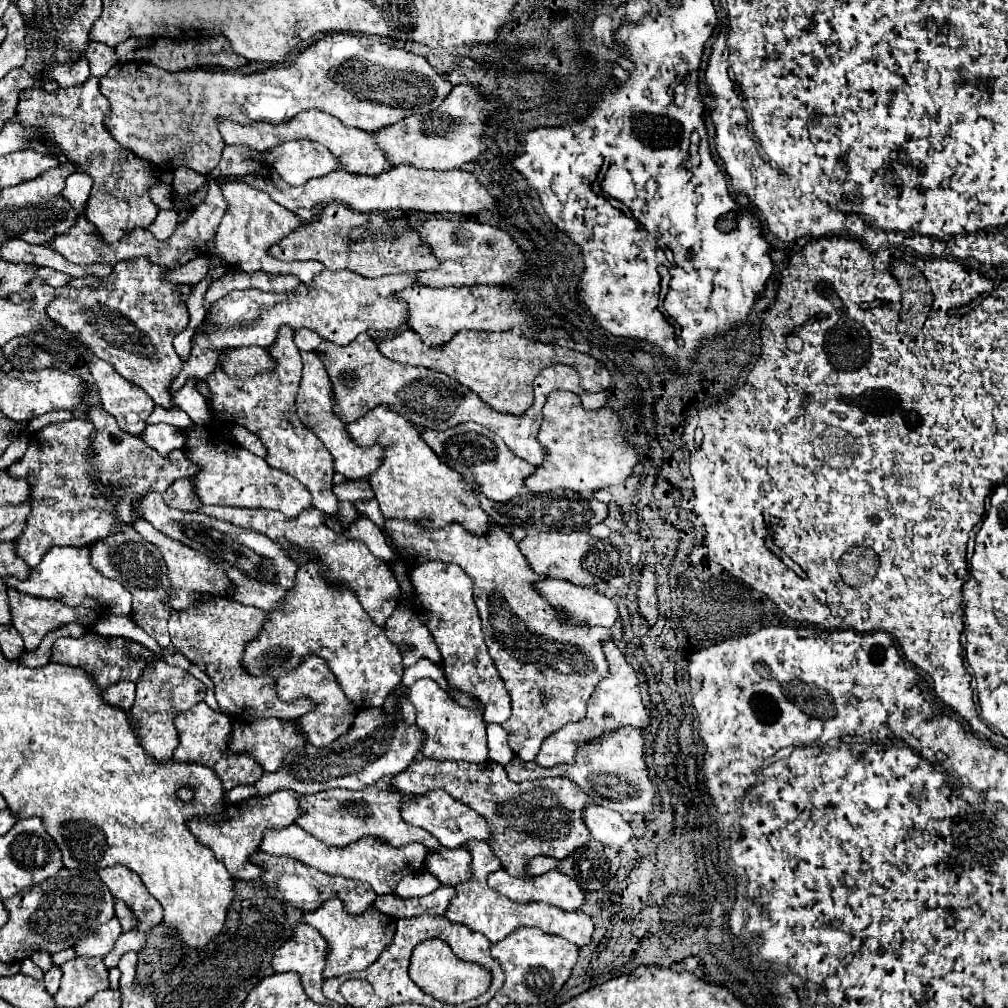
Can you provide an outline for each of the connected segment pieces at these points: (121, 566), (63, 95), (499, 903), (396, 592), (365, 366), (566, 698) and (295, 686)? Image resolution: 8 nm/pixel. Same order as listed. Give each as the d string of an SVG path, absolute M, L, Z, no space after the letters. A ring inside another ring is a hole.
M126 528L126 532L114 532L102 540L96 540L96 544L90 546L90 560L94 568L98 568L98 572L102 572L110 580L118 580L126 590L130 590L130 594L134 596L134 614L138 618L138 626L146 634L150 634L162 648L170 646L166 628L172 610L166 594L170 584L166 568L162 568L162 560L158 566L158 550L150 542L142 540L142 536L134 532L134 528ZM152 556L156 556L156 560L152 560Z
M92 76L78 86L60 88L58 94L50 94L40 88L26 88L20 92L16 108L20 124L30 134L40 136L44 142L54 142L60 158L78 164L78 172L84 172L94 180L86 218L94 224L98 236L106 244L114 244L126 236L126 232L132 232L134 228L148 228L154 222L158 208L152 204L148 188L158 182L158 176L152 172L152 164L148 160L128 152L110 136L102 122L108 110L110 104L98 90L98 78Z
M470 840L470 844L466 844L466 848L470 848L470 854L472 854L472 862L470 862L472 878L466 884L456 886L456 896L454 896L454 900L450 900L450 908L446 910L446 916L452 922L464 924L474 932L486 934L490 942L502 940L504 936L508 936L512 930L516 930L520 926L540 928L546 934L560 936L560 938L564 938L568 942L574 942L578 946L584 946L584 944L590 942L594 924L592 924L588 914L584 914L580 910L566 912L566 910L554 908L550 904L518 904L518 902L508 900L506 896L494 892L486 882L488 874L500 868L500 862L496 860L490 846L484 840Z
M200 506L196 512L202 512L204 516L230 522L238 528L250 528L258 530L270 540L274 540L278 546L288 552L288 556L298 564L298 568L306 566L308 562L316 560L320 564L320 576L326 578L326 584L332 584L332 588L338 590L350 590L358 598L362 610L370 616L370 620L384 628L388 616L394 612L400 600L400 586L394 582L394 576L390 568L372 556L372 552L366 548L366 544L358 540L346 540L344 536L336 534L332 528L324 524L328 518L316 508L304 510L298 518L290 520L288 516L282 516L282 512L276 510L246 510L246 508L226 508L226 506ZM312 550L316 556L308 554Z
M358 334L354 342L348 346L336 346L332 342L322 342L318 346L318 358L326 366L326 372L332 380L332 398L334 398L334 414L342 418L342 422L350 424L354 420L360 420L366 416L372 408L386 404L390 410L398 412L400 416L406 416L414 426L418 428L432 428L432 430L448 430L462 422L476 422L492 432L496 432L506 446L520 456L522 460L538 466L544 460L544 450L536 440L538 428L542 424L542 406L550 392L554 390L567 390L581 396L585 393L578 384L578 374L574 368L566 364L556 364L534 380L534 404L526 410L526 414L514 416L514 414L500 414L492 410L488 404L484 404L472 390L464 388L450 376L442 372L434 372L422 366L404 366L394 364L392 360L384 358L378 352L376 342L368 334Z
M388 518L384 522L382 532L394 542L398 554L412 568L426 560L454 562L474 580L474 600L480 612L484 640L512 698L512 714L502 724L502 728L508 732L508 744L516 756L520 756L522 760L534 760L544 738L560 730L564 724L584 718L588 698L592 696L602 676L608 674L608 662L602 652L602 640L610 640L610 630L574 628L570 624L560 624L552 606L532 588L532 582L542 580L542 576L530 570L526 558L518 550L518 542L508 532L502 532L498 524L490 524L490 532L486 532L486 536L470 536L470 532L462 528L462 524L448 524L440 530L426 530L418 522L396 518Z
M318 656L306 658L304 664L298 666L294 672L282 676L282 680L276 682L276 694L280 696L282 702L294 702L300 698L308 698L314 702L314 708L306 716L300 716L296 720L298 732L306 738L306 742L310 742L314 746L326 746L326 744L334 742L340 734L346 732L346 728L350 728L350 724L358 712L358 708L340 690L328 664Z

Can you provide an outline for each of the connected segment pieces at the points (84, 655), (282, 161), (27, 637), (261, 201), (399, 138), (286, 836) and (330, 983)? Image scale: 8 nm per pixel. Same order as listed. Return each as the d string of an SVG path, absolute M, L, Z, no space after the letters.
M90 632L84 638L58 638L54 642L50 660L82 668L100 690L106 690L106 688L118 684L120 680L136 682L142 676L142 670L146 668L146 664L142 660L132 660L130 656L126 656L124 644L126 644L126 640L122 640L122 638L106 638L96 632Z
M290 140L290 142L282 142L274 146L270 152L254 152L252 148L242 148L242 146L224 146L220 164L208 176L216 178L216 176L232 176L232 174L278 172L284 182L292 186L300 186L310 178L326 176L340 168L342 168L342 162L336 156L332 156L332 152L326 146L312 140Z
M8 588L8 598L12 600L10 610L12 610L12 626L20 632L20 636L24 638L24 644L28 650L38 648L40 640L54 628L58 628L60 624L68 624L68 622L80 622L86 628L94 628L94 622L98 620L98 614L94 610L88 610L84 606L78 608L68 608L64 604L60 604L58 600L48 600L48 598L36 598L36 596L26 596L20 594L14 588Z
M242 182L222 184L222 192L224 192L224 200L226 200L228 208L222 216L222 222L218 224L214 238L206 242L208 254L210 256L222 256L222 260L230 268L240 268L242 272L262 270L262 272L274 272L274 274L294 274L304 284L312 284L314 276L318 276L318 272L324 270L322 264L318 264L316 260L290 262L288 264L288 262L274 260L274 256L270 256L270 248L274 244L278 244L278 240L282 240L284 236L288 236L290 232L294 232L302 224L306 224L306 220L302 220L294 212L282 208L280 204L276 204L270 196L266 196L266 192L248 188Z
M458 84L452 88L450 96L446 96L446 100L430 114L406 116L396 124L380 128L376 132L378 148L386 152L386 160L390 160L392 168L398 168L402 164L410 164L422 170L460 168L464 162L474 162L484 150L484 144L480 142L484 120L500 106L502 102L496 98L480 96L478 90L470 84Z
M290 824L284 830L266 830L260 850L270 856L290 856L290 858L300 860L302 864L312 866L326 874L338 874L338 876L346 876L346 878L352 878L358 882L366 882L372 886L372 890L376 894L394 892L394 888L402 880L402 876L416 872L426 858L422 844L408 844L404 848L392 848L388 844L382 844L382 842L370 838L370 836L362 838L354 844L348 844L344 848L332 848L332 846L322 844L308 832L302 832L302 828L296 824Z
M344 974L344 976L336 976L336 978L328 978L328 980L324 982L324 986L322 986L322 990L324 990L326 998L328 998L328 1000L334 1000L334 1002L342 1002L340 984L342 984L342 982L346 982L346 980L350 980L350 978L348 978L348 974Z

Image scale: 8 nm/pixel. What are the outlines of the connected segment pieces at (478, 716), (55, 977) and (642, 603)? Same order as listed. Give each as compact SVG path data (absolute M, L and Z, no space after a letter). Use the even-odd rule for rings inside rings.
M420 678L412 686L400 684L394 688L392 698L398 702L400 698L408 698L418 712L416 726L422 730L422 756L438 762L444 760L466 760L466 762L486 762L488 760L488 744L486 744L486 722L482 710L462 708L450 698L434 680Z
M54 966L52 970L48 970L44 974L44 986L50 994L56 994L58 992L58 986L60 986L60 978L62 978L62 970L58 966Z
M649 566L642 568L640 588L638 590L638 607L640 614L647 620L648 628L654 626L659 612L656 612L656 573Z

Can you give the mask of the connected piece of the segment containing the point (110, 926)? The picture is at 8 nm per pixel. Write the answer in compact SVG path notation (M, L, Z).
M112 918L110 922L102 924L100 930L96 930L94 934L90 934L82 942L78 942L74 946L74 950L76 950L78 956L90 956L90 958L92 956L100 956L102 958L102 956L106 956L114 948L114 944L116 944L120 934L122 934L120 922L116 918Z

